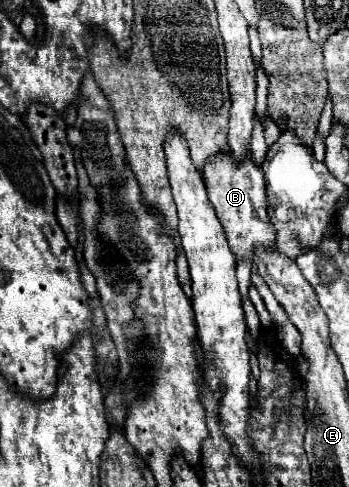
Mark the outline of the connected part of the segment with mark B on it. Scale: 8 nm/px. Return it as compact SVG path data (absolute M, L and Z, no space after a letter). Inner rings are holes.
M219 152L211 156L203 166L203 180L217 218L221 220L229 246L237 258L251 258L255 246L275 248L275 230L271 228L265 206L265 178L263 170L255 164L251 154L241 162L235 162L231 152Z

